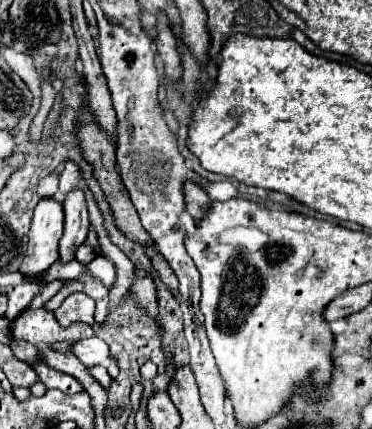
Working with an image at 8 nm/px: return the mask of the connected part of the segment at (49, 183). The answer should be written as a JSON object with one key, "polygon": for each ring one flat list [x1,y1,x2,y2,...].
{"polygon":[[51,173,37,185,37,194,40,198,54,197,58,191,59,175]]}

